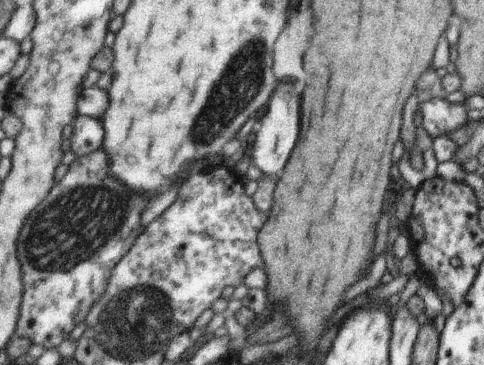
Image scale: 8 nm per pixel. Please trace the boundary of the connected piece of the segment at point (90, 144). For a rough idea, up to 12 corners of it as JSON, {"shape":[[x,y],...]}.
{"shape":[[80,115],[72,150],[92,154],[104,146],[104,122]]}

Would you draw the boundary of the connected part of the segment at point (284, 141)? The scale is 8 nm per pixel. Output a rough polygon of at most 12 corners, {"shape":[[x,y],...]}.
{"shape":[[280,84],[259,117],[252,160],[284,174],[302,134],[296,84]]}

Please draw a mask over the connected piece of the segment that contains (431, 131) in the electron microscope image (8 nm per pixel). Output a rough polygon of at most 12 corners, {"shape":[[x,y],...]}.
{"shape":[[443,96],[420,105],[422,124],[435,139],[467,123],[468,108]]}

